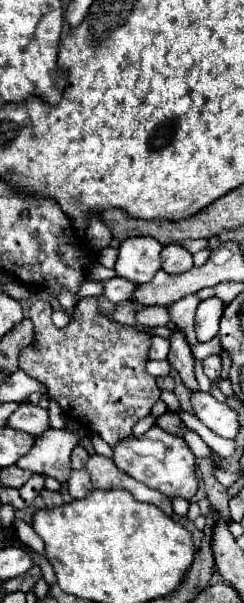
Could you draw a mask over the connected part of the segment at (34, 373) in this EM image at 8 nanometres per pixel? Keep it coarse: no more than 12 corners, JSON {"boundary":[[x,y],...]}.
{"boundary":[[36,300],[20,370],[106,444],[162,392],[144,328]]}

